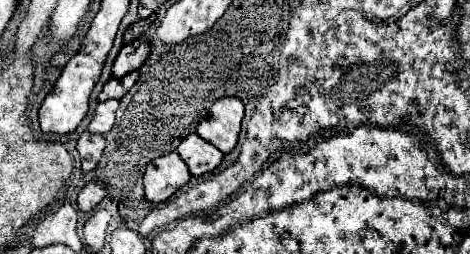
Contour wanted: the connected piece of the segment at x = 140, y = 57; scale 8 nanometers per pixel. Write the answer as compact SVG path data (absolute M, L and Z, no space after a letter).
M141 38L141 40L135 40L131 44L125 44L113 64L113 76L117 78L123 78L125 74L133 72L133 70L139 70L141 64L145 62L145 58L149 56L149 50L151 50L151 44Z

